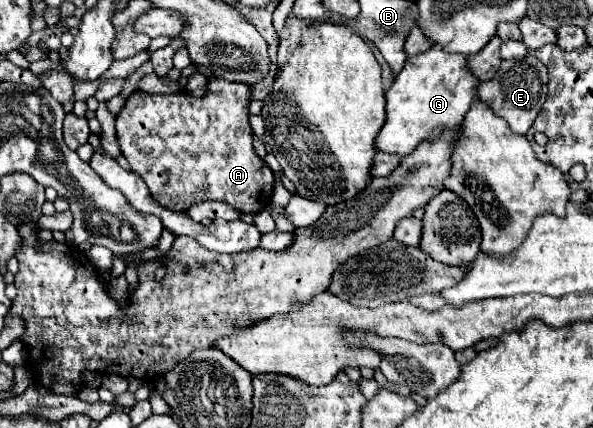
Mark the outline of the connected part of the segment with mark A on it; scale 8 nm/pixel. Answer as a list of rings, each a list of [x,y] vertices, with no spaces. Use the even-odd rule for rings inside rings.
[[[217,76],[207,80],[207,92],[201,98],[191,96],[185,90],[161,96],[135,90],[115,118],[119,148],[133,172],[145,180],[152,197],[167,210],[187,212],[195,202],[221,200],[239,212],[255,214],[271,202],[273,172],[253,150],[249,104],[251,88],[247,84],[225,82]]]

